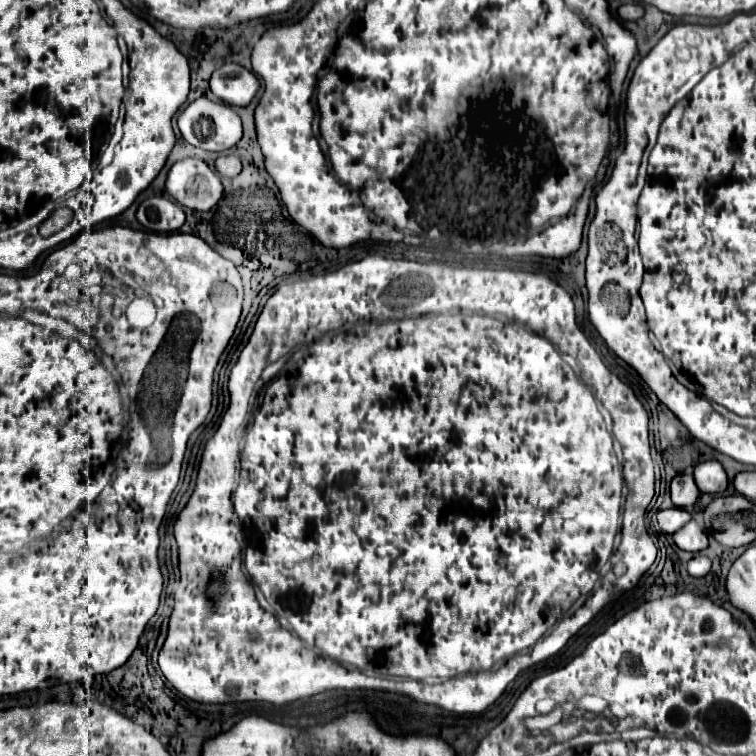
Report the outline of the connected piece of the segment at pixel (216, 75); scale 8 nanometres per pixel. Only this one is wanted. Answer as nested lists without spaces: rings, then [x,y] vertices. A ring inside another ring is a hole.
[[[223,64],[213,72],[209,88],[227,104],[247,106],[259,92],[259,80],[251,70],[239,64]]]

